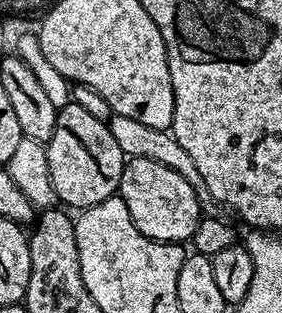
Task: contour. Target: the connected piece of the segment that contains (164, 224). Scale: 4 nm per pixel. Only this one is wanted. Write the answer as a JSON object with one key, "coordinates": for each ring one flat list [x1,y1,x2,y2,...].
{"coordinates":[[130,158,124,164,119,192,117,194,129,207,129,215,133,223,137,223,137,231,155,241,190,242,193,231,197,231,197,223,201,216,199,196,194,187,173,167,165,167,165,163,157,163,153,159]]}

